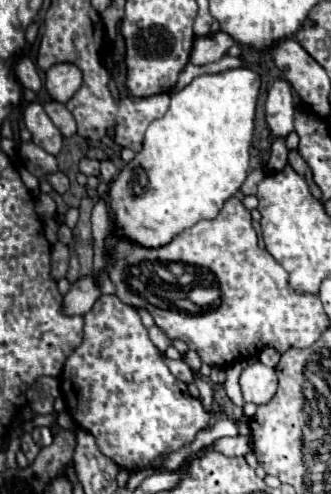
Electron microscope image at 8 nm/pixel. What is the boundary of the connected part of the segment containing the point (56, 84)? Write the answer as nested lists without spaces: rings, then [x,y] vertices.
[[[61,62],[55,64],[47,70],[47,80],[45,86],[53,100],[57,102],[67,102],[79,88],[81,88],[81,70],[71,64],[71,62]]]

